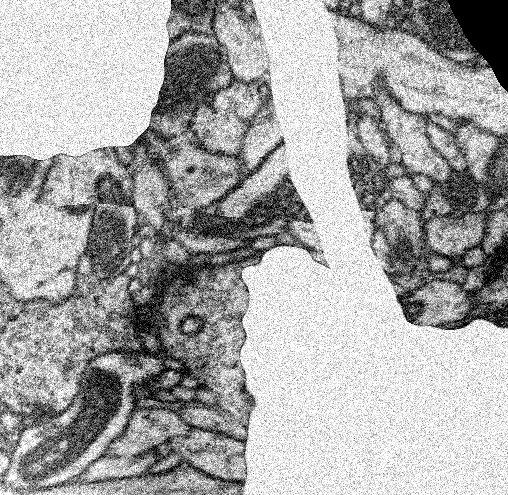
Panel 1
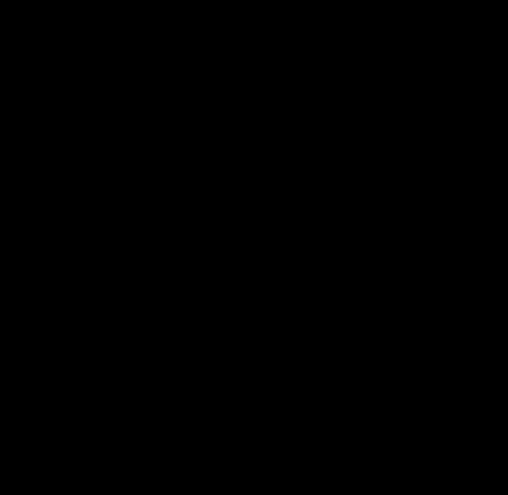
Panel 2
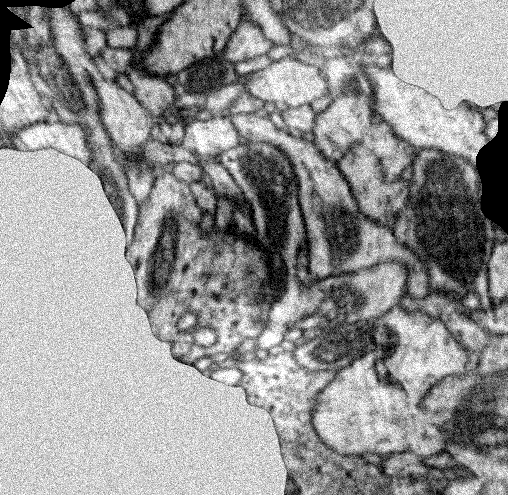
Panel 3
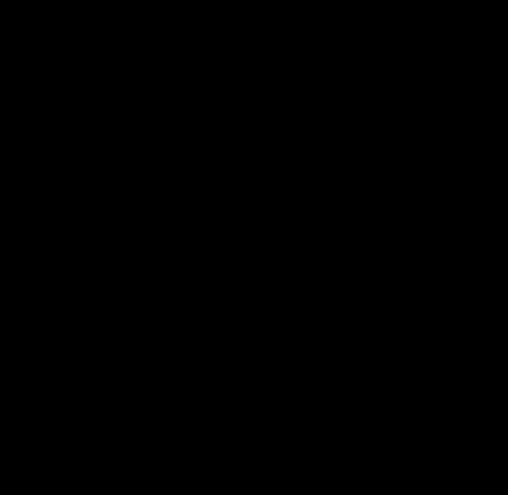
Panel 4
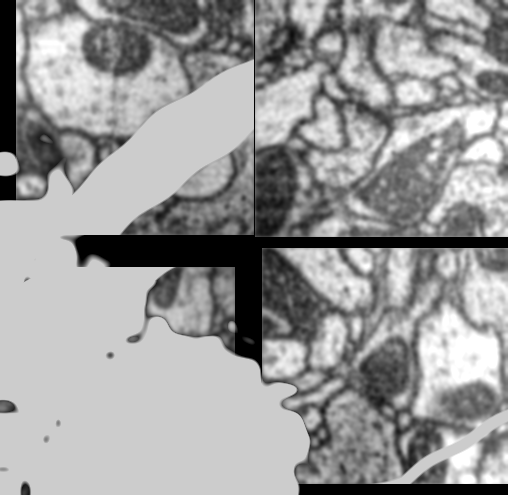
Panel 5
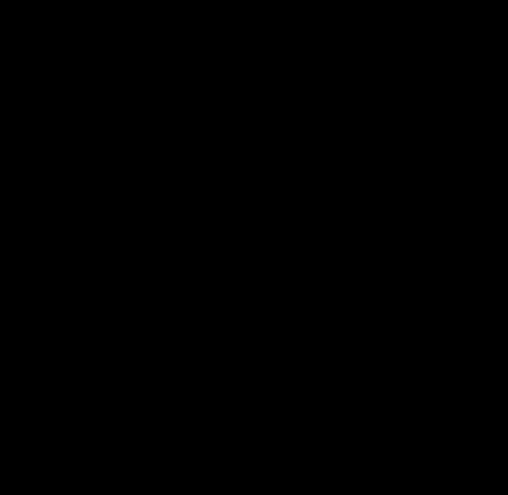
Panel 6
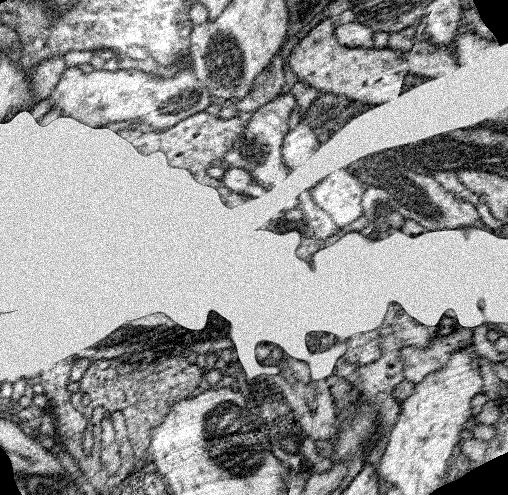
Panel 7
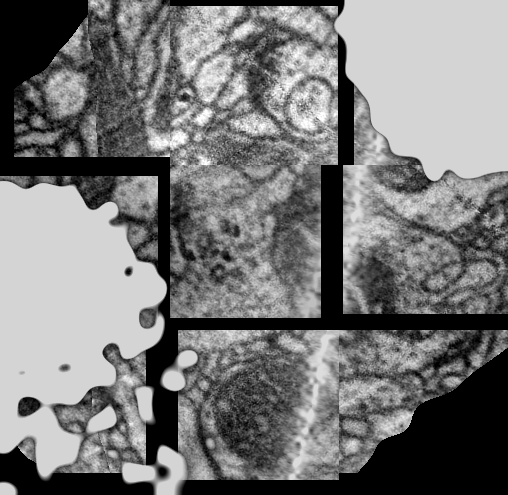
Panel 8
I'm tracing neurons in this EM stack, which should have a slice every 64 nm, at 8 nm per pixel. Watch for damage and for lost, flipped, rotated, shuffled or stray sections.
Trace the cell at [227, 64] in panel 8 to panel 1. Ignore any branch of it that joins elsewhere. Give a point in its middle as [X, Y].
[374, 140]

